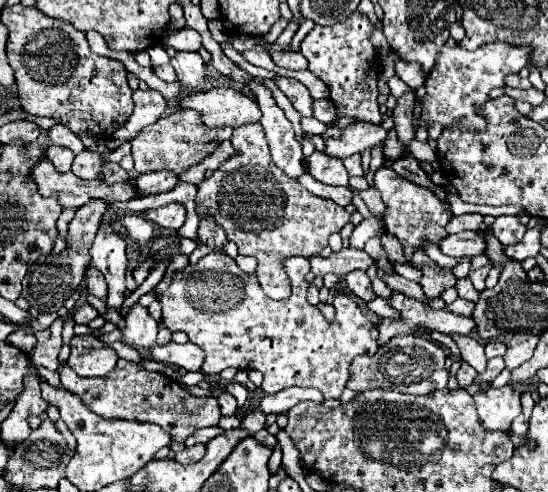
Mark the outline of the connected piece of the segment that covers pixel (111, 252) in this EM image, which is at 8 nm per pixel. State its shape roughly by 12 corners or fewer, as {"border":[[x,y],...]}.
{"border":[[98,229],[92,265],[106,277],[106,305],[122,311],[128,269],[124,237]]}

